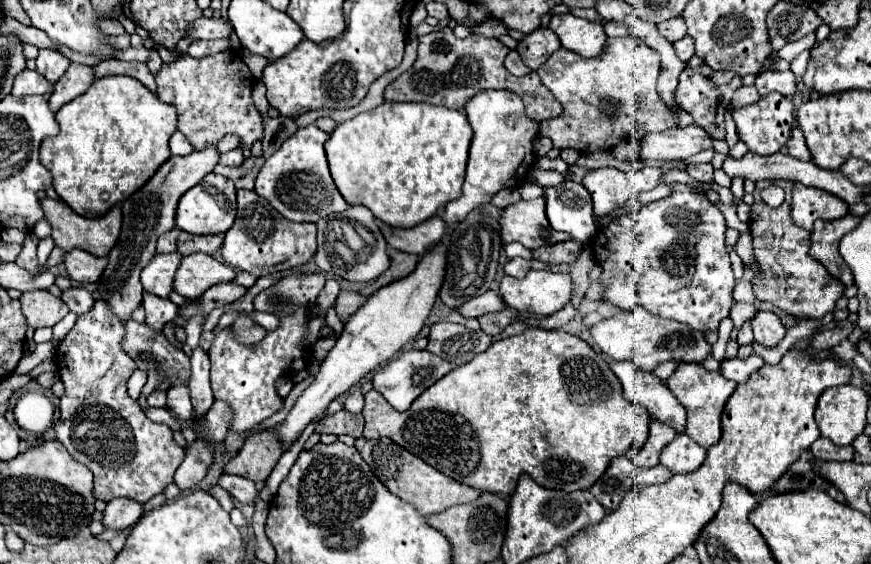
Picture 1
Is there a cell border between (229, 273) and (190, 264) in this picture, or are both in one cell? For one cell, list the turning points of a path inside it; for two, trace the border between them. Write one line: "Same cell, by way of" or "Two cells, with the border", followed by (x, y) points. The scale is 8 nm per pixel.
Same cell, by way of (210, 275)

